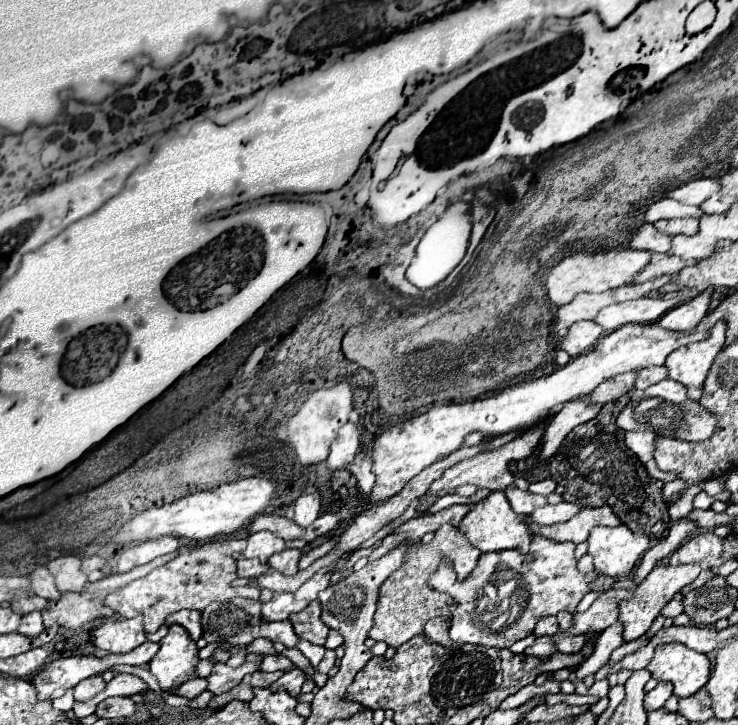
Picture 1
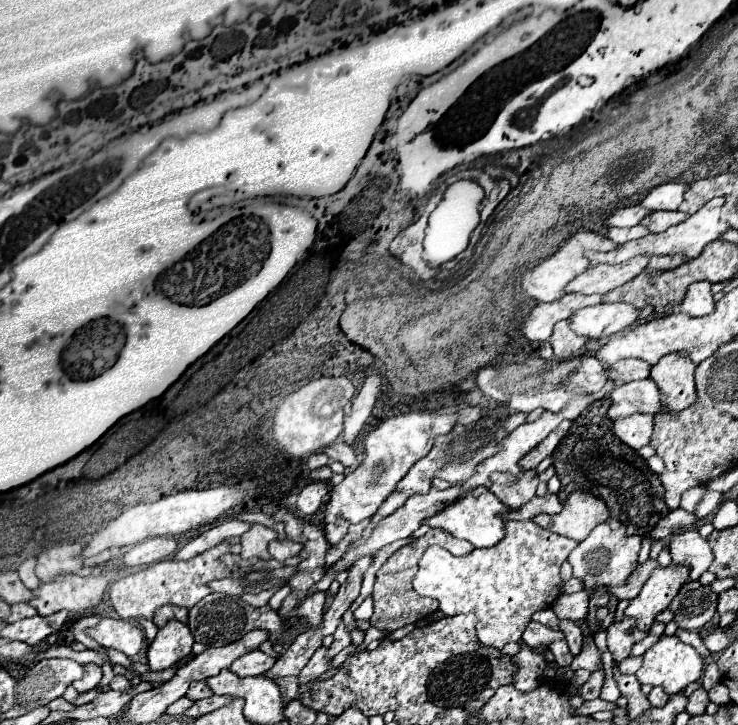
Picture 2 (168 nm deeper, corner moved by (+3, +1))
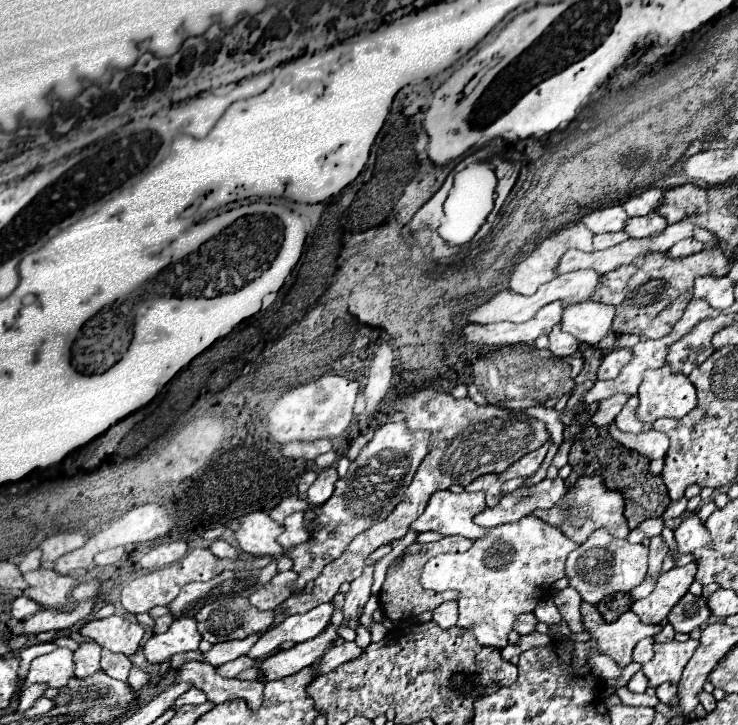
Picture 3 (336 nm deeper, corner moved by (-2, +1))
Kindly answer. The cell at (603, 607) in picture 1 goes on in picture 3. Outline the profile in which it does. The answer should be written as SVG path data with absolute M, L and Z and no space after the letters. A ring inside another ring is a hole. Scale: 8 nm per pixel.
M662 535L658 537L652 537L650 539L650 553L648 553L648 563L650 563L650 569L648 569L648 575L660 575L660 567L662 567L662 559L666 557L668 553L668 545L664 543Z

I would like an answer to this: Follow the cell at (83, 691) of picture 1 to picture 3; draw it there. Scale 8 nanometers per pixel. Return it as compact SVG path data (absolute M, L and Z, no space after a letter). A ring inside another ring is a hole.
M82 643L74 651L74 675L76 677L88 677L94 675L96 669L100 669L100 645L98 643Z

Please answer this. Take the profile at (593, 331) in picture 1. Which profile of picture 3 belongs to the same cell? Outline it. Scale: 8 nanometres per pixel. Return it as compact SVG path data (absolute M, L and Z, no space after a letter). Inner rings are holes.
M556 325L556 327L552 329L552 333L548 335L548 339L550 339L548 349L550 349L550 351L556 355L556 357L568 357L568 355L576 355L578 345L580 345L576 339L572 339L572 335L564 333L564 331L560 329L560 325Z

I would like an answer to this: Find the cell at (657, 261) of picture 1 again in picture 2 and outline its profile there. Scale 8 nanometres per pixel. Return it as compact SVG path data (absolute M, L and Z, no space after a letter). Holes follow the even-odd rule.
M633 257L633 259L619 263L619 265L603 263L603 265L593 267L591 271L579 275L579 279L571 281L567 285L567 291L569 293L583 293L583 295L607 293L607 291L631 281L645 267L647 267L647 257Z

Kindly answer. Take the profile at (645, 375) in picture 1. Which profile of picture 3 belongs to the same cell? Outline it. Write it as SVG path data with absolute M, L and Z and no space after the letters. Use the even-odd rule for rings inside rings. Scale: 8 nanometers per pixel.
M616 349L604 355L602 365L598 367L598 379L612 379L620 373L620 369L632 359L630 349Z

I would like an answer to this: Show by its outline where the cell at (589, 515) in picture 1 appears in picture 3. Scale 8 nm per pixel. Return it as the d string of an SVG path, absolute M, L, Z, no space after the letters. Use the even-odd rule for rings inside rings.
M592 475L592 477L580 477L570 489L568 489L568 493L562 497L562 501L560 503L556 503L558 507L552 507L552 509L548 509L548 511L536 511L534 515L536 517L540 517L542 521L546 521L548 525L554 525L554 527L558 527L566 537L570 537L572 541L576 541L578 545L580 543L584 543L586 539L588 539L588 535L592 533L592 531L596 531L596 529L600 529L600 527L606 527L614 537L620 537L620 539L624 539L628 533L630 533L630 529L628 529L628 523L626 523L626 517L624 517L624 495L620 495L620 491L612 491L612 489L608 489L606 485L604 485L604 479L600 477L600 475ZM570 507L582 507L582 509L578 509L578 511L582 511L582 515L578 515L578 517L568 517L570 515L570 511L574 511L574 509L570 509Z

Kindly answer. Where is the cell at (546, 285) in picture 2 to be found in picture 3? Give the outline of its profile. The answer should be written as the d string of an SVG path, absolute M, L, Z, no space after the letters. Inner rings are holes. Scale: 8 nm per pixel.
M568 225L546 237L526 259L522 259L510 273L510 291L520 295L534 295L536 289L554 279L554 267L570 247L590 247L592 233L582 225Z

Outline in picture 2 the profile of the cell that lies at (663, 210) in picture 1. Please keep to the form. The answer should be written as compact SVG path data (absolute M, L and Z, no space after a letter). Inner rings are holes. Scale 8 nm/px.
M639 205L623 207L623 209L613 211L613 215L607 219L607 225L609 225L609 227L633 227L633 225L637 225L643 217L647 217L649 213L653 213L653 211L647 209L647 207L639 207Z

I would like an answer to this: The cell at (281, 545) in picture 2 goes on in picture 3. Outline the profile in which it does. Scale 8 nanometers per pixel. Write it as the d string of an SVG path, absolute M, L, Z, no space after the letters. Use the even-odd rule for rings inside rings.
M292 513L284 521L284 533L278 537L278 543L284 547L284 551L288 551L298 543L308 541L308 537L310 533L304 525L304 513Z

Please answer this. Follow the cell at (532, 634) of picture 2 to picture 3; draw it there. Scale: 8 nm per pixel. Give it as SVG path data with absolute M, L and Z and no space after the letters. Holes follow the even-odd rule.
M522 613L514 621L514 631L518 631L520 635L526 635L526 633L532 633L534 631L534 625L536 625L536 617L532 613Z

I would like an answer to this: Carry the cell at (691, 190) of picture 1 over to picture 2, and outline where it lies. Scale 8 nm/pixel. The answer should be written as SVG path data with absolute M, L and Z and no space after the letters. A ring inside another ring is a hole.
M665 183L665 185L659 185L655 189L649 191L649 195L643 199L643 207L651 207L653 211L659 211L659 209L677 209L683 199L685 199L685 191L687 191L687 183Z

